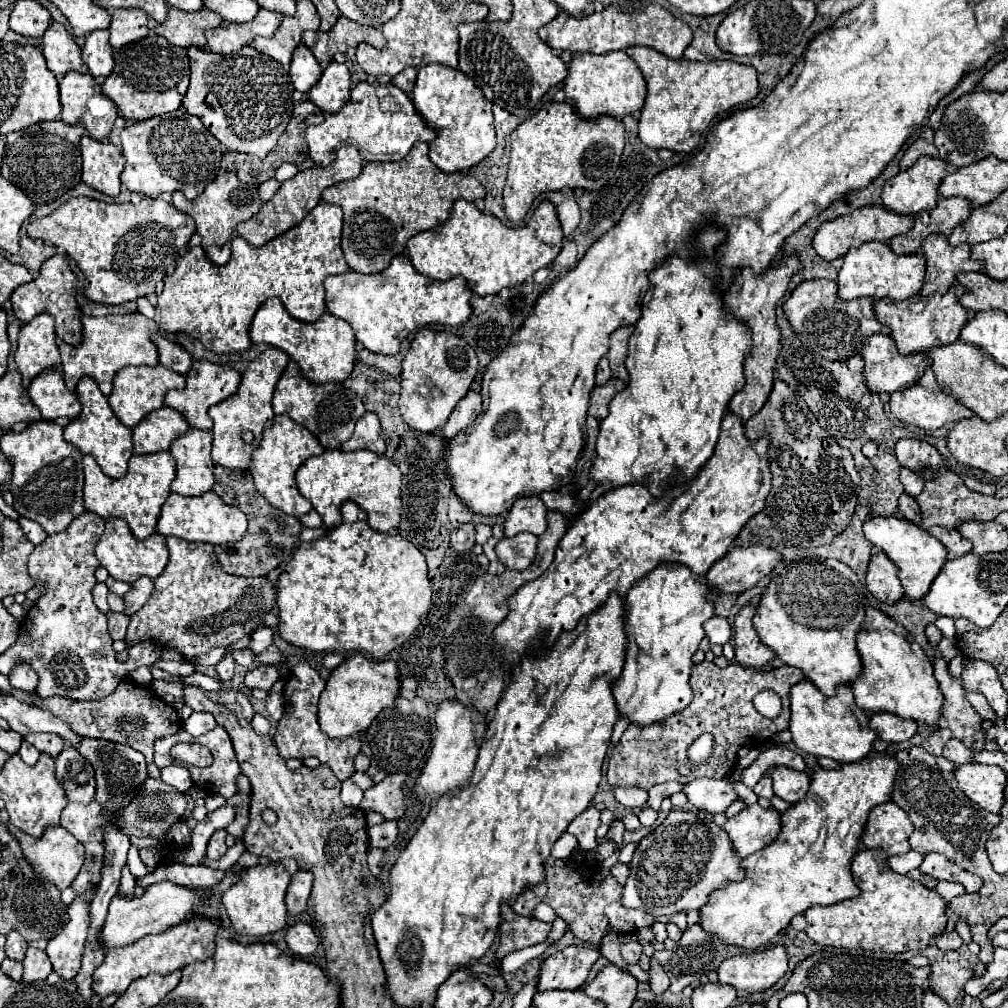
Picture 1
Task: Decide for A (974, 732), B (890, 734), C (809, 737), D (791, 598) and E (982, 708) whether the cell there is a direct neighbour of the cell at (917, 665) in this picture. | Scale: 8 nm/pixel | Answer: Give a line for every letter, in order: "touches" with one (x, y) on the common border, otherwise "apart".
A: touches (940, 690)
B: touches (898, 716)
C: touches (855, 702)
D: touches (856, 647)
E: apart

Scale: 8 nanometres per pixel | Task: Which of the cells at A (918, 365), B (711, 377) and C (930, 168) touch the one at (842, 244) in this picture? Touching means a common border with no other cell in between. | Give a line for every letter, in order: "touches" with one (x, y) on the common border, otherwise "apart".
A: apart
B: apart
C: touches (895, 212)

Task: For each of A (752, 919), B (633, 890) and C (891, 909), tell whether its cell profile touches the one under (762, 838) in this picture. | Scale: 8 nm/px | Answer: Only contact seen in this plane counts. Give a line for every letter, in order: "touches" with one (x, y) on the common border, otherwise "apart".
A: touches (771, 842)
B: touches (731, 843)
C: apart

